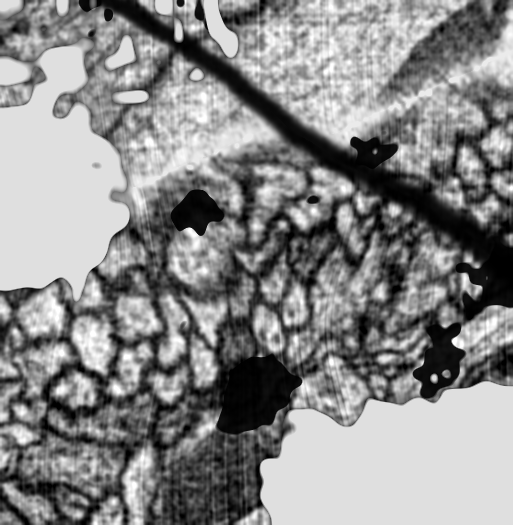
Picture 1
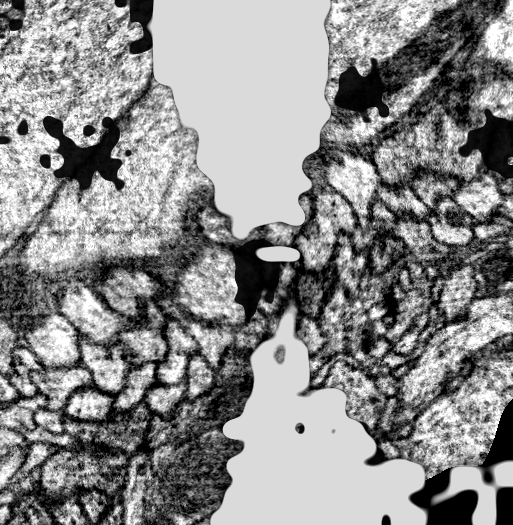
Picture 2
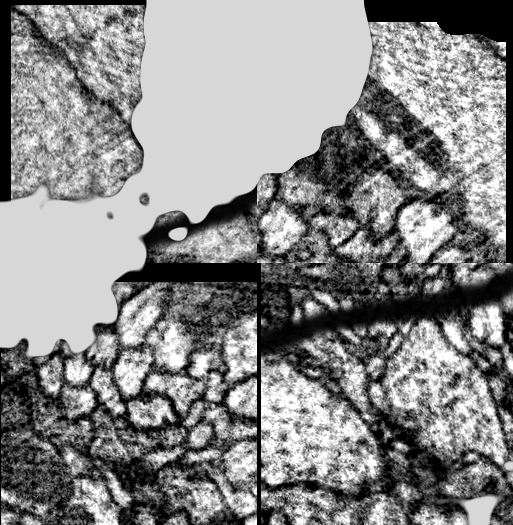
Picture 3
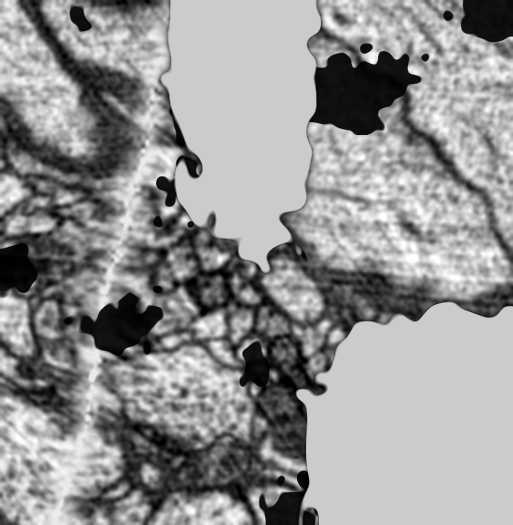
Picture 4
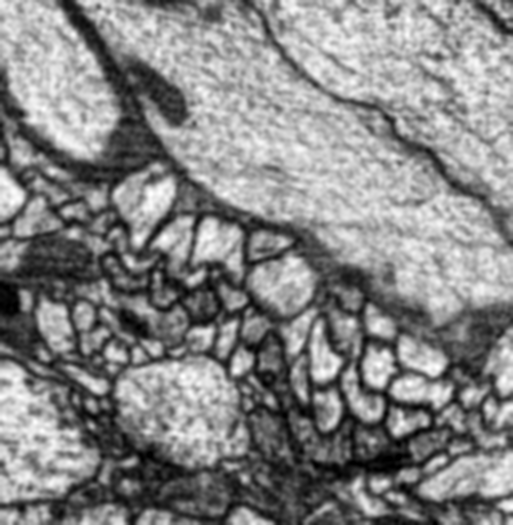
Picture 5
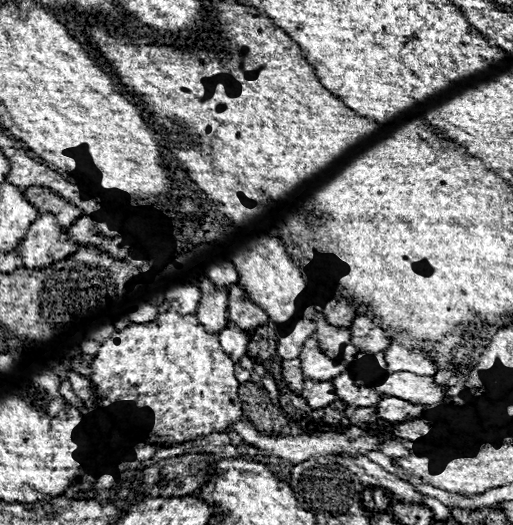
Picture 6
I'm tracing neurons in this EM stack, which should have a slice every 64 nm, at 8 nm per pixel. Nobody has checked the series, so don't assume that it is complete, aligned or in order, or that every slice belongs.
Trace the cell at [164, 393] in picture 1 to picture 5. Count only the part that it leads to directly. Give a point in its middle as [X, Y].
[327, 410]

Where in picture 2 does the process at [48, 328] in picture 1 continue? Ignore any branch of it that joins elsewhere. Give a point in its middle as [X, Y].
[54, 343]

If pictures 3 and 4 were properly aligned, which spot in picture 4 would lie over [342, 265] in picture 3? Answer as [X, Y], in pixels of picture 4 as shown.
[47, 240]

